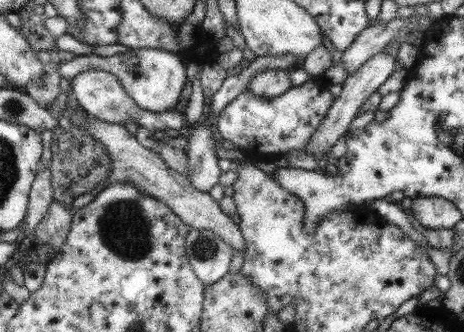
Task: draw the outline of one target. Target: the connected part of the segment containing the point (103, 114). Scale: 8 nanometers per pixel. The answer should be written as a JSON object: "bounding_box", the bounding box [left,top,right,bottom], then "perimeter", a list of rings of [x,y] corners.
{"bounding_box":[69,70,182,134],"perimeter":[[[87,70],[77,74],[69,82],[71,95],[76,98],[78,107],[89,117],[103,121],[104,123],[113,123],[124,125],[126,121],[134,121],[136,125],[146,128],[149,131],[160,130],[163,133],[175,134],[182,126],[182,116],[178,111],[168,112],[146,112],[133,102],[126,94],[124,88],[119,83],[119,80],[108,72],[102,70]]]}

